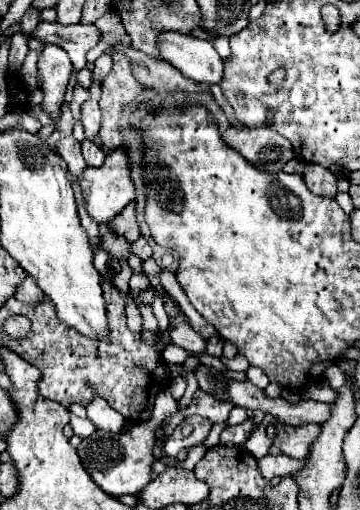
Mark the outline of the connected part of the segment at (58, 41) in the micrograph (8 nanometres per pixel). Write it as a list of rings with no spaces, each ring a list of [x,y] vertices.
[[[41,20],[35,28],[35,32],[31,32],[31,38],[41,40],[43,44],[55,44],[61,46],[73,63],[73,72],[67,86],[67,94],[63,104],[67,102],[70,105],[73,99],[73,90],[76,85],[76,74],[79,70],[85,68],[87,60],[85,54],[97,46],[101,32],[97,30],[95,24],[83,26],[83,24],[71,24],[71,26],[63,26],[59,22],[45,22]]]

